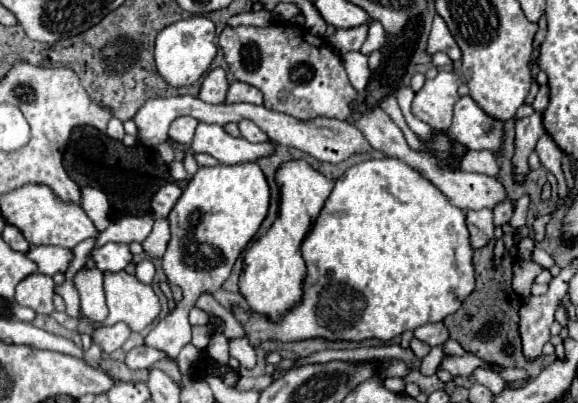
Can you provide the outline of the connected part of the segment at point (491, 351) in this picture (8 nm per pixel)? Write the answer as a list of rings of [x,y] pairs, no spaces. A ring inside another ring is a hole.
[[[504,234],[504,244],[506,244],[506,254],[502,258],[500,266],[492,264],[492,248],[494,248],[494,240],[490,240],[484,248],[478,248],[474,252],[474,268],[476,268],[476,288],[472,292],[472,296],[468,296],[468,300],[462,304],[462,308],[448,316],[444,320],[446,328],[450,330],[450,338],[458,340],[470,354],[482,358],[484,362],[494,362],[506,368],[524,368],[530,372],[530,376],[534,378],[544,366],[548,366],[552,362],[550,356],[538,356],[536,360],[528,360],[522,354],[522,342],[520,342],[520,332],[518,332],[518,310],[522,306],[522,298],[512,292],[510,288],[506,290],[508,284],[512,284],[512,268],[514,268],[514,258],[510,256],[510,250],[514,246],[514,236],[512,234]]]

